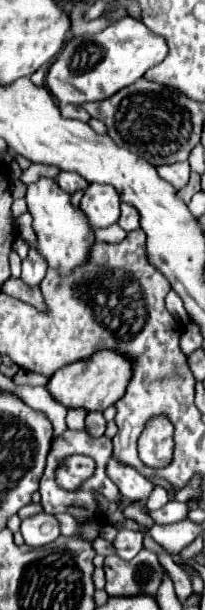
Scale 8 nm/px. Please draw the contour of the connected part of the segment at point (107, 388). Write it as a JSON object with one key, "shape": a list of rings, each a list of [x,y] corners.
{"shape":[[[103,350],[89,356],[89,360],[77,360],[75,364],[57,370],[47,384],[47,390],[67,408],[75,406],[87,410],[105,410],[107,406],[113,406],[119,398],[123,398],[131,376],[133,376],[133,362],[129,356],[123,356],[121,352]]]}

